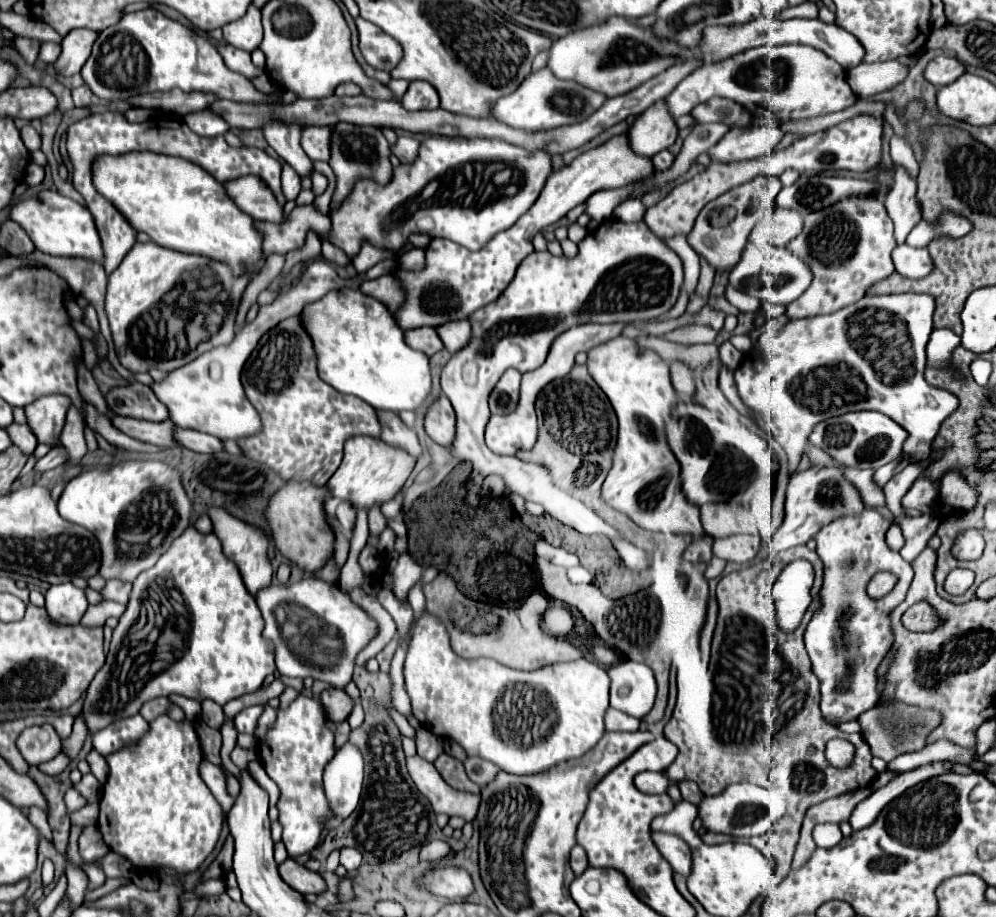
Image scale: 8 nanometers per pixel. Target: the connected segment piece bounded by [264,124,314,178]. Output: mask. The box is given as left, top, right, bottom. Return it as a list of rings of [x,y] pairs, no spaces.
[[[270,124],[264,128],[264,136],[268,144],[276,150],[276,154],[284,158],[298,172],[300,178],[310,176],[314,166],[312,166],[312,160],[300,148],[300,126]]]

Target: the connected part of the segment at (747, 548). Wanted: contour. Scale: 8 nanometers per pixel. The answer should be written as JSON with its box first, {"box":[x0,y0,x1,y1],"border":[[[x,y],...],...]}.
{"box":[712,534,762,564],"border":[[[736,534],[736,536],[722,538],[722,540],[714,540],[712,552],[716,558],[722,558],[726,562],[748,564],[748,562],[752,562],[752,558],[756,558],[760,554],[760,548],[762,548],[760,536]]]}

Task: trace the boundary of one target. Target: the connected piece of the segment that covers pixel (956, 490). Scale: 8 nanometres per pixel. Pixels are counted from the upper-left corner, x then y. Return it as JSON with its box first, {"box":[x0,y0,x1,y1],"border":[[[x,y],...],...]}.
{"box":[940,468,980,510],"border":[[[952,468],[942,478],[942,490],[940,490],[942,502],[958,510],[972,510],[978,502],[978,496],[980,496],[978,490],[972,484],[968,484],[968,480],[962,476],[960,470]]]}

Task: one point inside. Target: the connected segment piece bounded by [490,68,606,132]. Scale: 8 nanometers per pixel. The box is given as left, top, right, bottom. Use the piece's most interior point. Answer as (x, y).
(541, 103)

